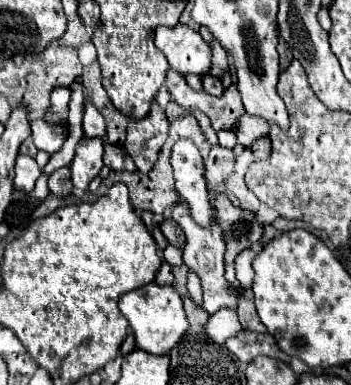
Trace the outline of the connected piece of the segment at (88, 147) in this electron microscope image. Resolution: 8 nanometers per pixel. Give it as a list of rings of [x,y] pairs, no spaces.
[[[100,137],[80,139],[80,143],[76,147],[76,155],[70,163],[74,187],[86,189],[88,183],[100,173],[100,169],[104,167],[102,153],[104,153],[104,145],[102,145]]]

